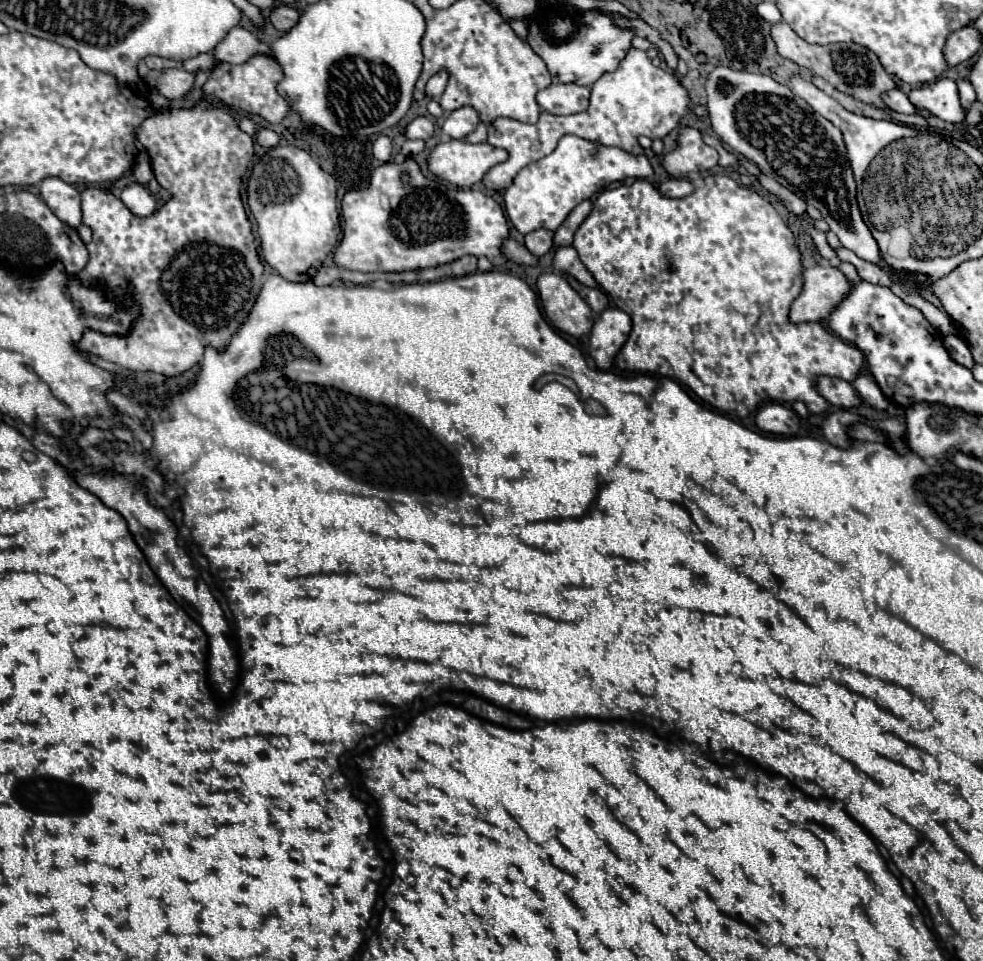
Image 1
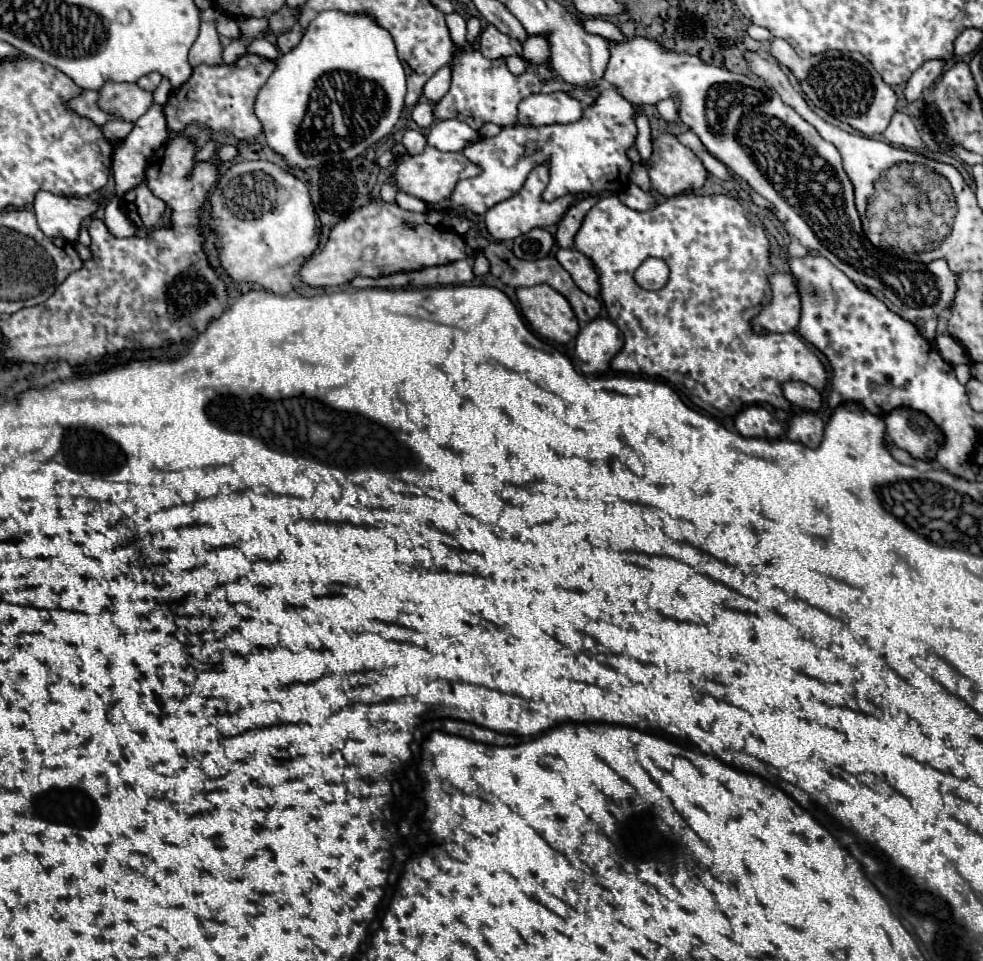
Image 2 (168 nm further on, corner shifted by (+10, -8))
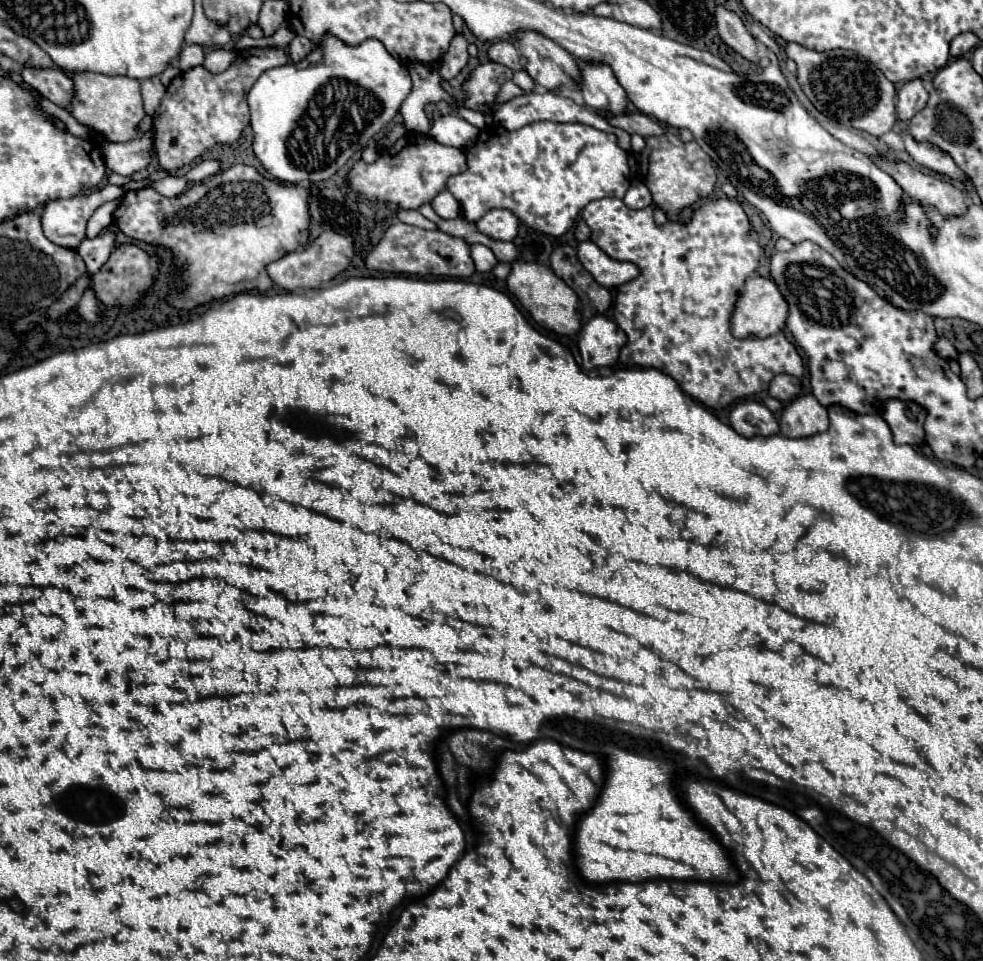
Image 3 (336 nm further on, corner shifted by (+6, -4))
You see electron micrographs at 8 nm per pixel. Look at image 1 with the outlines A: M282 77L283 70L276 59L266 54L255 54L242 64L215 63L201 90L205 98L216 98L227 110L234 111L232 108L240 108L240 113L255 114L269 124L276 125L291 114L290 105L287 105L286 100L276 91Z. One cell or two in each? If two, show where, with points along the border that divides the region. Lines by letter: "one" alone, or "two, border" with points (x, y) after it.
A: one

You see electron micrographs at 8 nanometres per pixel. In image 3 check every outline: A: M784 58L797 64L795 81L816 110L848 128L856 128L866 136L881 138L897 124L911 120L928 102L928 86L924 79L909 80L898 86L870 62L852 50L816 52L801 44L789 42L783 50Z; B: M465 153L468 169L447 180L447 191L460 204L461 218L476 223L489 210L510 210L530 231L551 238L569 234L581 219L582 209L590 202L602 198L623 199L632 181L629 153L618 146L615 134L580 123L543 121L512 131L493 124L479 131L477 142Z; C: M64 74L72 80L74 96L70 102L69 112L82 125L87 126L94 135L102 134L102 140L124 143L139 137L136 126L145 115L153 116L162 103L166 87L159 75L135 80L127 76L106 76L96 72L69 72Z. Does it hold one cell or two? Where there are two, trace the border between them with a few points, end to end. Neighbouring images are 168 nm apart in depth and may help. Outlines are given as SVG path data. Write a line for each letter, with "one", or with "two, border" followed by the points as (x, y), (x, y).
A: two, border (898, 88), (895, 104), (897, 119)
B: one
C: two, border (141, 81), (139, 87), (145, 114)

